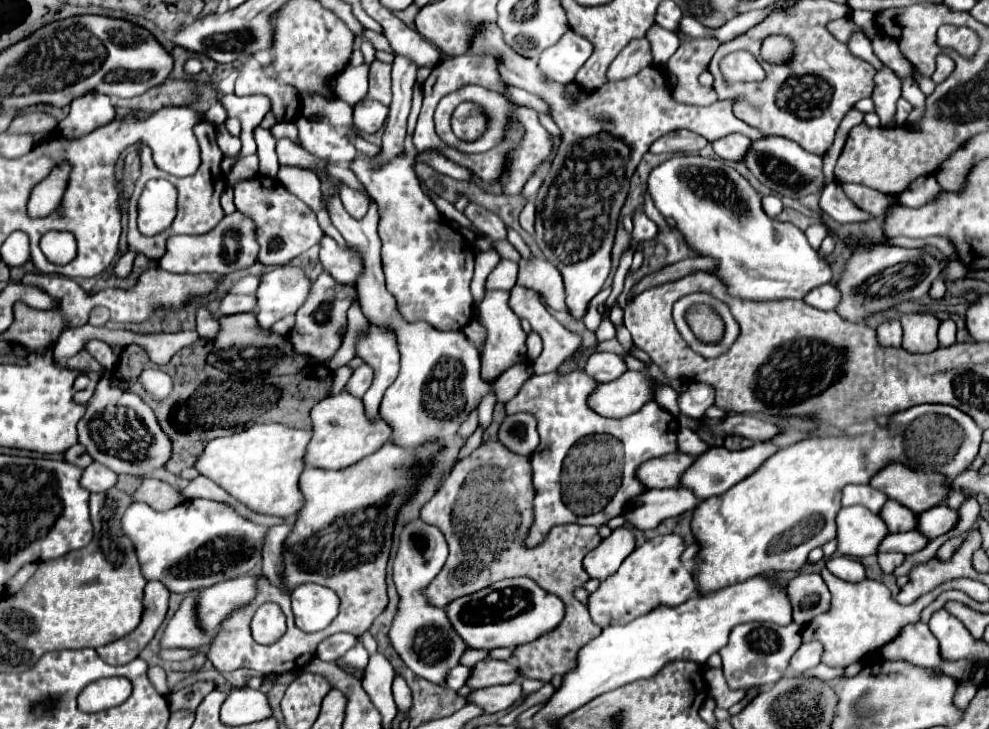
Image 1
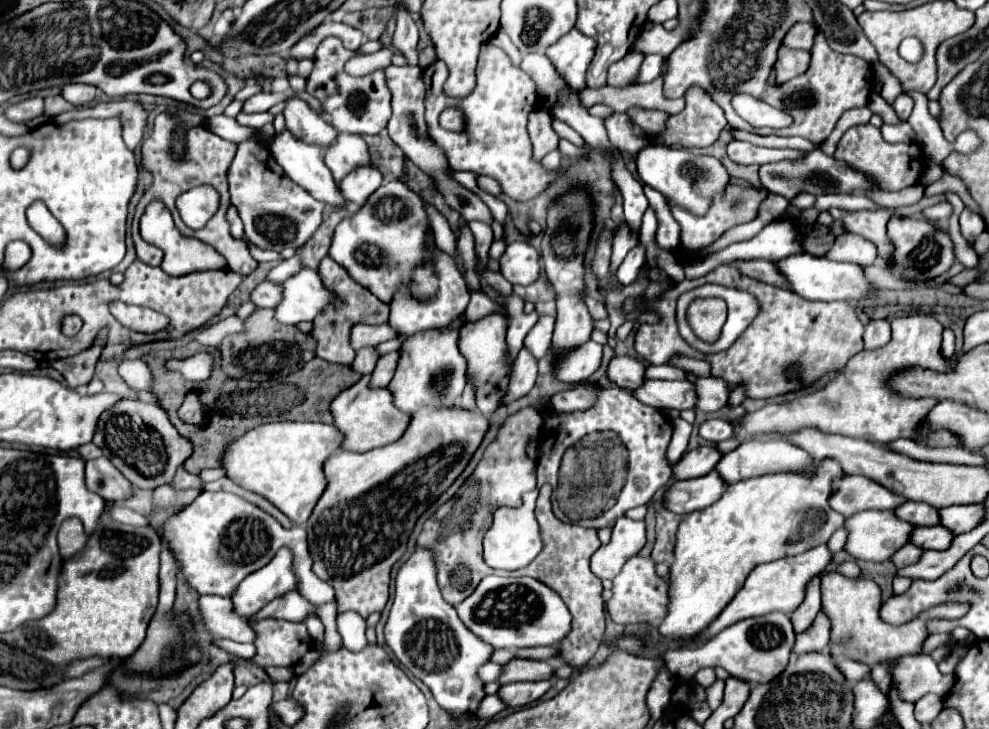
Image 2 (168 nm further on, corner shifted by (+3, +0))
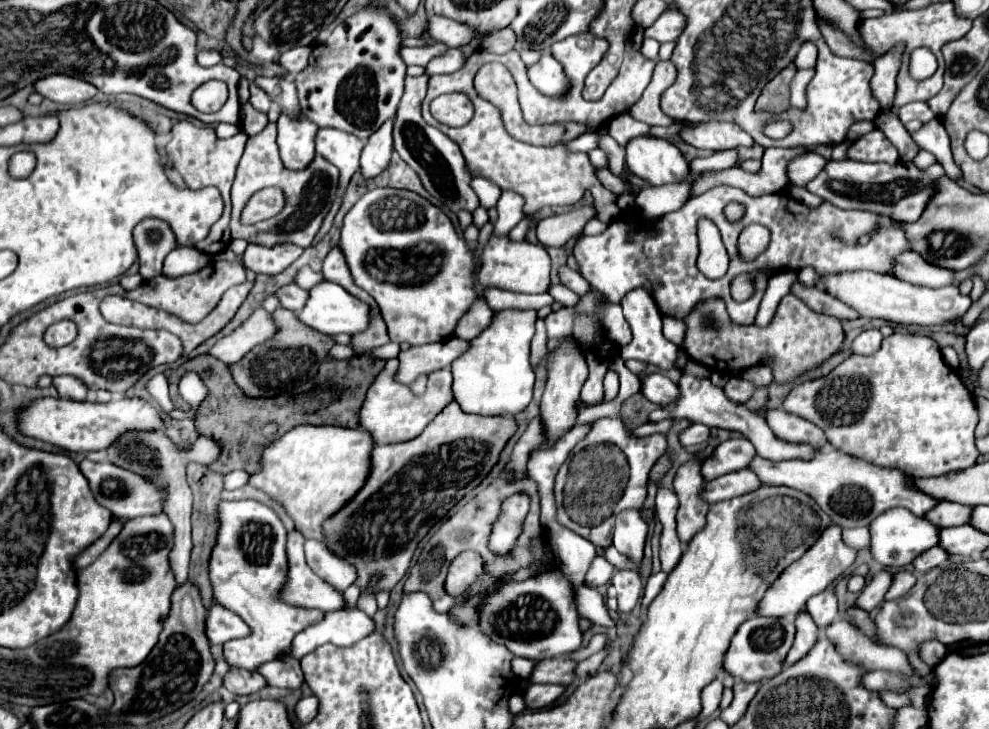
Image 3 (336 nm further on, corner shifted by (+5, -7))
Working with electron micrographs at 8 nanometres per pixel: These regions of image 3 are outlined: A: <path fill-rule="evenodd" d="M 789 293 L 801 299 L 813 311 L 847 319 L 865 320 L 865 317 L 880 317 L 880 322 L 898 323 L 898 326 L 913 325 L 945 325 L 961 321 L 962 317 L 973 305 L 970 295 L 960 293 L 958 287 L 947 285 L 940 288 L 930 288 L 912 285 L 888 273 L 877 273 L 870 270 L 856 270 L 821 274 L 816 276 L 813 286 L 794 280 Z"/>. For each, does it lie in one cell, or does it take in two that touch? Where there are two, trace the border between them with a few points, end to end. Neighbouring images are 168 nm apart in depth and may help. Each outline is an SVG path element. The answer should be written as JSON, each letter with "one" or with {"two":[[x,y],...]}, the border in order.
{"A":{"two":[[814,284],[851,307],[860,319]]}}

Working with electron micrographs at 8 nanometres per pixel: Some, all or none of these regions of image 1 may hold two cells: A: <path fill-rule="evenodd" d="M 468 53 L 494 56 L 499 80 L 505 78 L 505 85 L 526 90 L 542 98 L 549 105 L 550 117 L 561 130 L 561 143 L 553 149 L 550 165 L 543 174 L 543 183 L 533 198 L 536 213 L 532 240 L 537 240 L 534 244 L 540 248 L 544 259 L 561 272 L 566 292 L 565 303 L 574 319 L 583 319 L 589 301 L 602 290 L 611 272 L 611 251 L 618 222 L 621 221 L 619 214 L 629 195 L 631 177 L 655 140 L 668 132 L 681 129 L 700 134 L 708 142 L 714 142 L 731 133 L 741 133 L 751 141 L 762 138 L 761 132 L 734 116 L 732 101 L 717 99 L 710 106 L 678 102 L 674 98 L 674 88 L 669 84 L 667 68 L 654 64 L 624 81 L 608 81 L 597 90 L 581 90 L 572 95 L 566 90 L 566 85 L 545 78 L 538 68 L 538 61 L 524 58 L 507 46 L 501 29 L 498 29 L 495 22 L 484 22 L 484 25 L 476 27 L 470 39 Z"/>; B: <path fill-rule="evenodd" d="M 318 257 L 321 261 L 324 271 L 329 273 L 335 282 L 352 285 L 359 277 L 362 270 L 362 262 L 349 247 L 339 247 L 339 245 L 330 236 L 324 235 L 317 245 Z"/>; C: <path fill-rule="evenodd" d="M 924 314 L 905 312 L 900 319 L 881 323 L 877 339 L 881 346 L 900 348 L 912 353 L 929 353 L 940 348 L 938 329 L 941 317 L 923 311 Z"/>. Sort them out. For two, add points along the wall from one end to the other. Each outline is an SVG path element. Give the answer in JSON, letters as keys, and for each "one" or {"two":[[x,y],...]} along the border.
{"A":"one","B":"one","C":{"two":[[900,319],[902,333],[902,346]]}}

